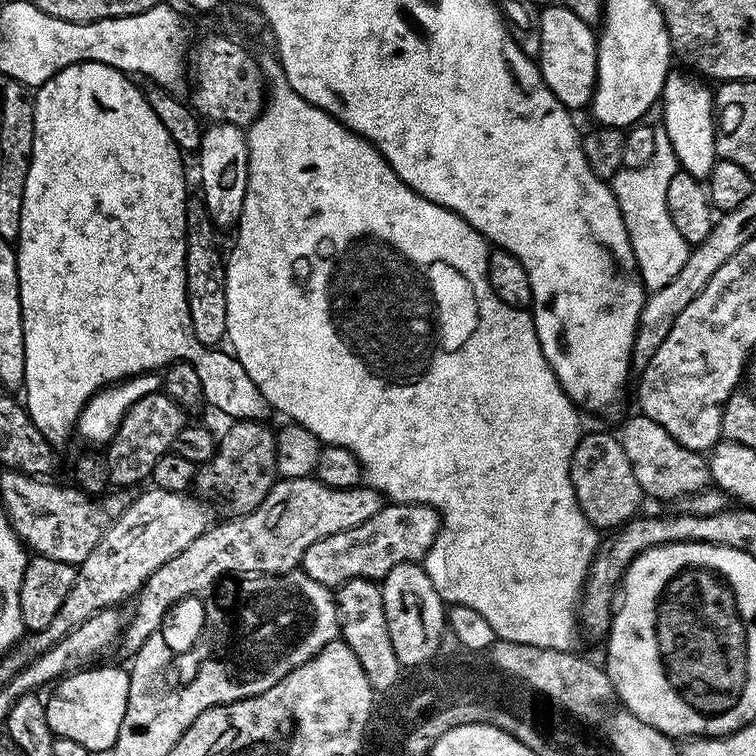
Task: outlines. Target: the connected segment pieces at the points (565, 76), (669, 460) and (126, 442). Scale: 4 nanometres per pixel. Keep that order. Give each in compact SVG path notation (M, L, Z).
M548 6L540 14L542 46L538 57L538 67L546 86L562 102L565 108L587 109L592 103L592 93L596 90L596 46L597 33L593 25L582 22L574 10L562 6Z
M635 415L625 422L624 429L619 429L618 435L622 450L626 450L626 458L630 458L630 466L634 466L634 478L638 478L638 486L642 486L645 497L676 502L681 497L707 489L710 484L708 460L701 453L682 446L649 416Z
M160 390L134 402L122 418L120 428L106 445L109 485L128 488L131 484L147 481L154 470L154 462L172 452L174 438L178 438L178 430L182 430L186 423L184 416L185 409Z

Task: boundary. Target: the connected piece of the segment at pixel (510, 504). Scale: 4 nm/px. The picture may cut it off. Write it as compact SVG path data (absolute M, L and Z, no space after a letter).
M261 55L259 61L260 69L264 71L264 79L270 82L270 87L266 92L266 103L262 114L246 132L248 137L246 198L242 206L240 223L235 229L235 232L237 231L236 245L233 246L232 253L227 253L224 270L226 326L228 327L226 340L229 345L232 343L232 348L236 351L235 363L244 367L246 374L254 382L254 386L266 398L269 409L276 411L277 408L284 415L284 418L287 418L291 423L306 426L306 430L310 430L310 434L314 434L320 440L321 445L346 446L346 450L350 450L350 454L354 454L354 458L358 458L360 471L367 487L373 488L381 496L397 504L426 504L440 515L440 532L436 536L434 546L430 546L428 555L424 557L422 563L426 574L430 574L430 582L434 582L434 590L438 590L438 594L444 599L445 605L461 604L462 606L470 606L470 610L478 610L478 614L482 614L482 618L486 618L486 622L490 622L494 634L501 640L522 642L526 646L542 646L543 648L553 648L563 652L573 651L577 647L577 608L582 599L584 579L588 577L588 567L591 566L594 554L600 546L601 537L598 535L596 527L586 518L586 514L582 514L582 510L576 501L576 488L570 478L570 462L574 454L574 446L578 446L582 435L582 427L580 428L581 413L562 390L550 362L546 362L546 354L542 354L542 346L538 342L538 334L532 321L531 311L506 306L506 302L502 302L498 298L498 294L494 294L494 290L488 281L490 245L481 232L474 230L474 226L467 224L461 216L454 214L449 208L438 206L434 202L422 198L414 190L410 190L410 186L406 186L406 182L402 182L398 178L398 174L394 174L394 170L386 162L386 158L382 158L382 154L369 140L354 134L345 124L338 122L330 114L326 114L318 106L306 102L306 98L302 98L290 86L290 82L284 76L284 70L280 66L279 59L275 55Z

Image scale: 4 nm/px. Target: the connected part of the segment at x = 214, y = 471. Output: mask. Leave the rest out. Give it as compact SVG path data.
M238 420L219 433L216 452L197 471L195 487L208 492L216 488L220 496L228 496L229 513L244 516L253 512L276 485L276 433L259 420Z

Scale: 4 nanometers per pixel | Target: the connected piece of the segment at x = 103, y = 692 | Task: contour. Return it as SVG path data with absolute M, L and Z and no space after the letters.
M88 666L83 670L76 670L71 674L65 675L51 689L51 691L53 690L52 697L47 697L44 713L46 714L46 722L50 722L50 730L53 737L69 740L70 742L78 742L78 746L82 746L89 754L96 754L96 752L107 753L118 738L118 730L122 730L122 718L126 718L126 702L130 694L129 669L127 667L92 667L96 666Z

